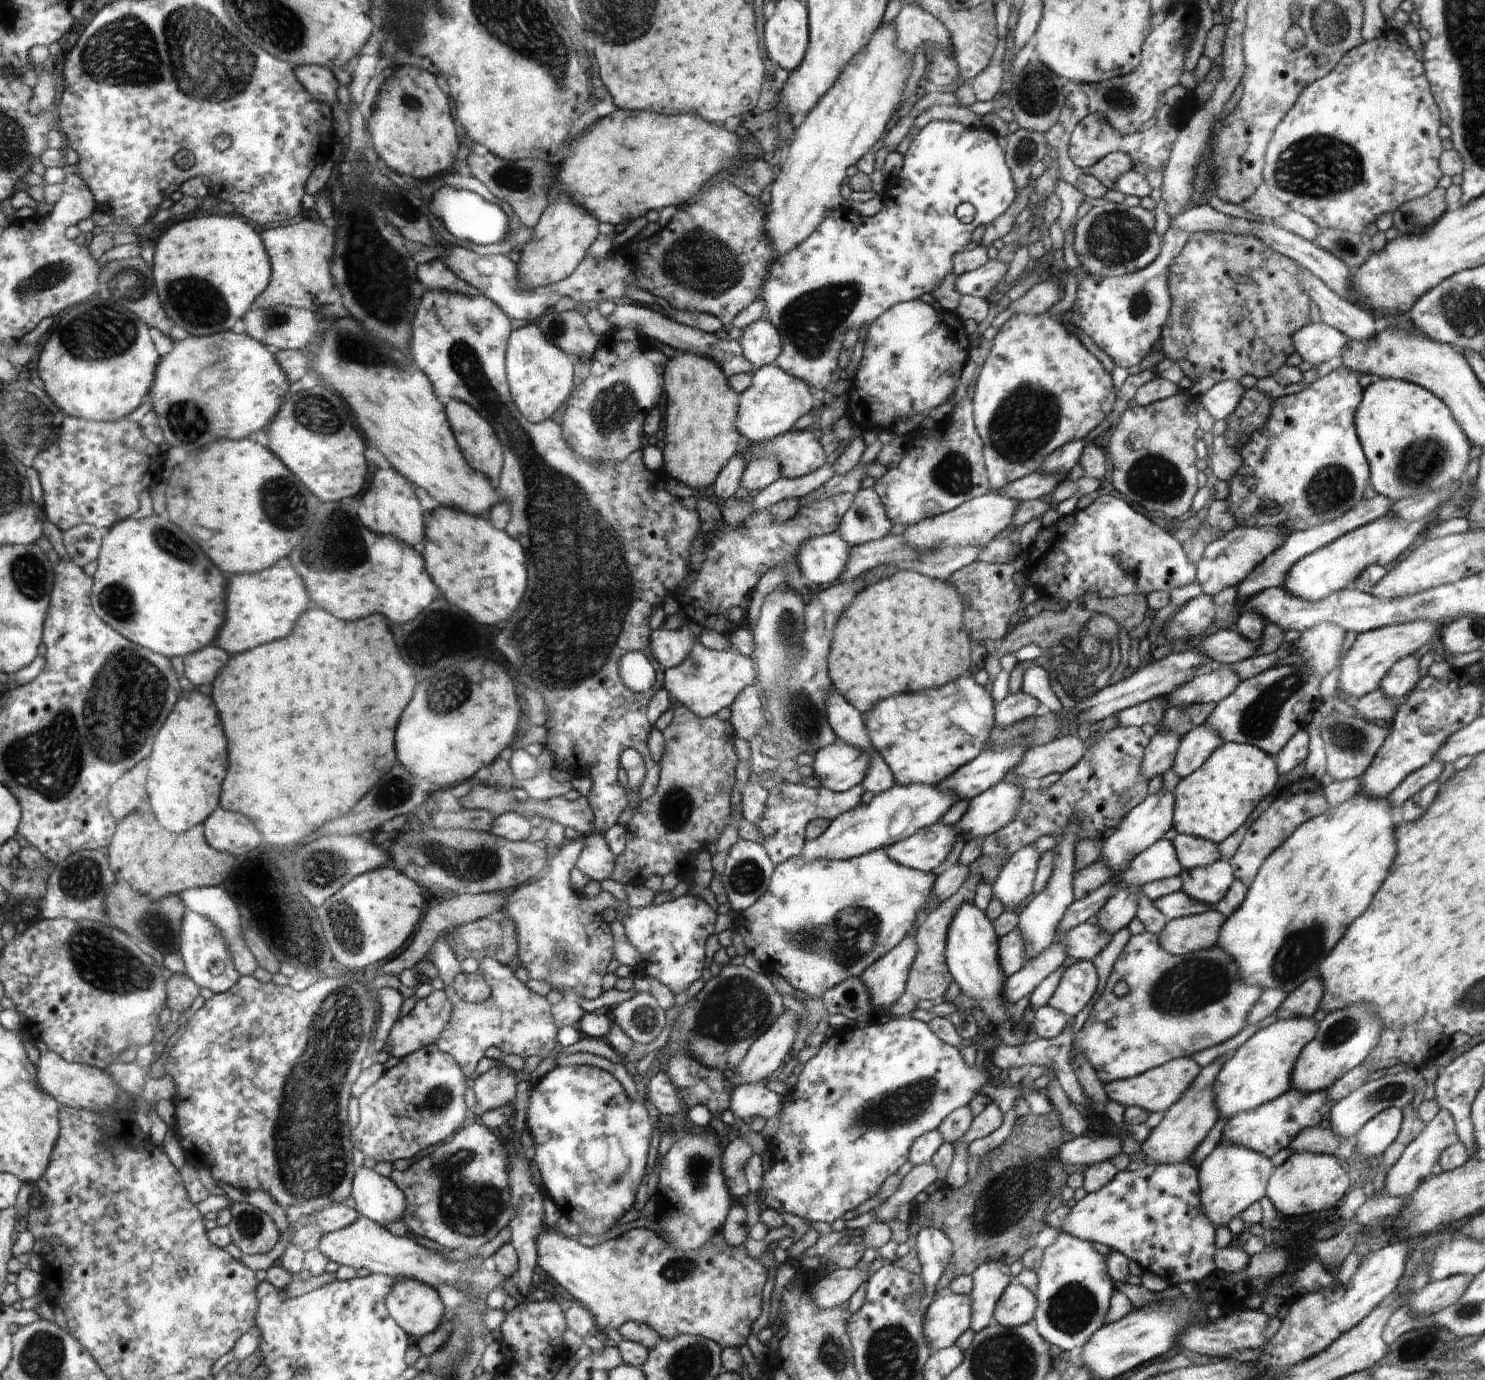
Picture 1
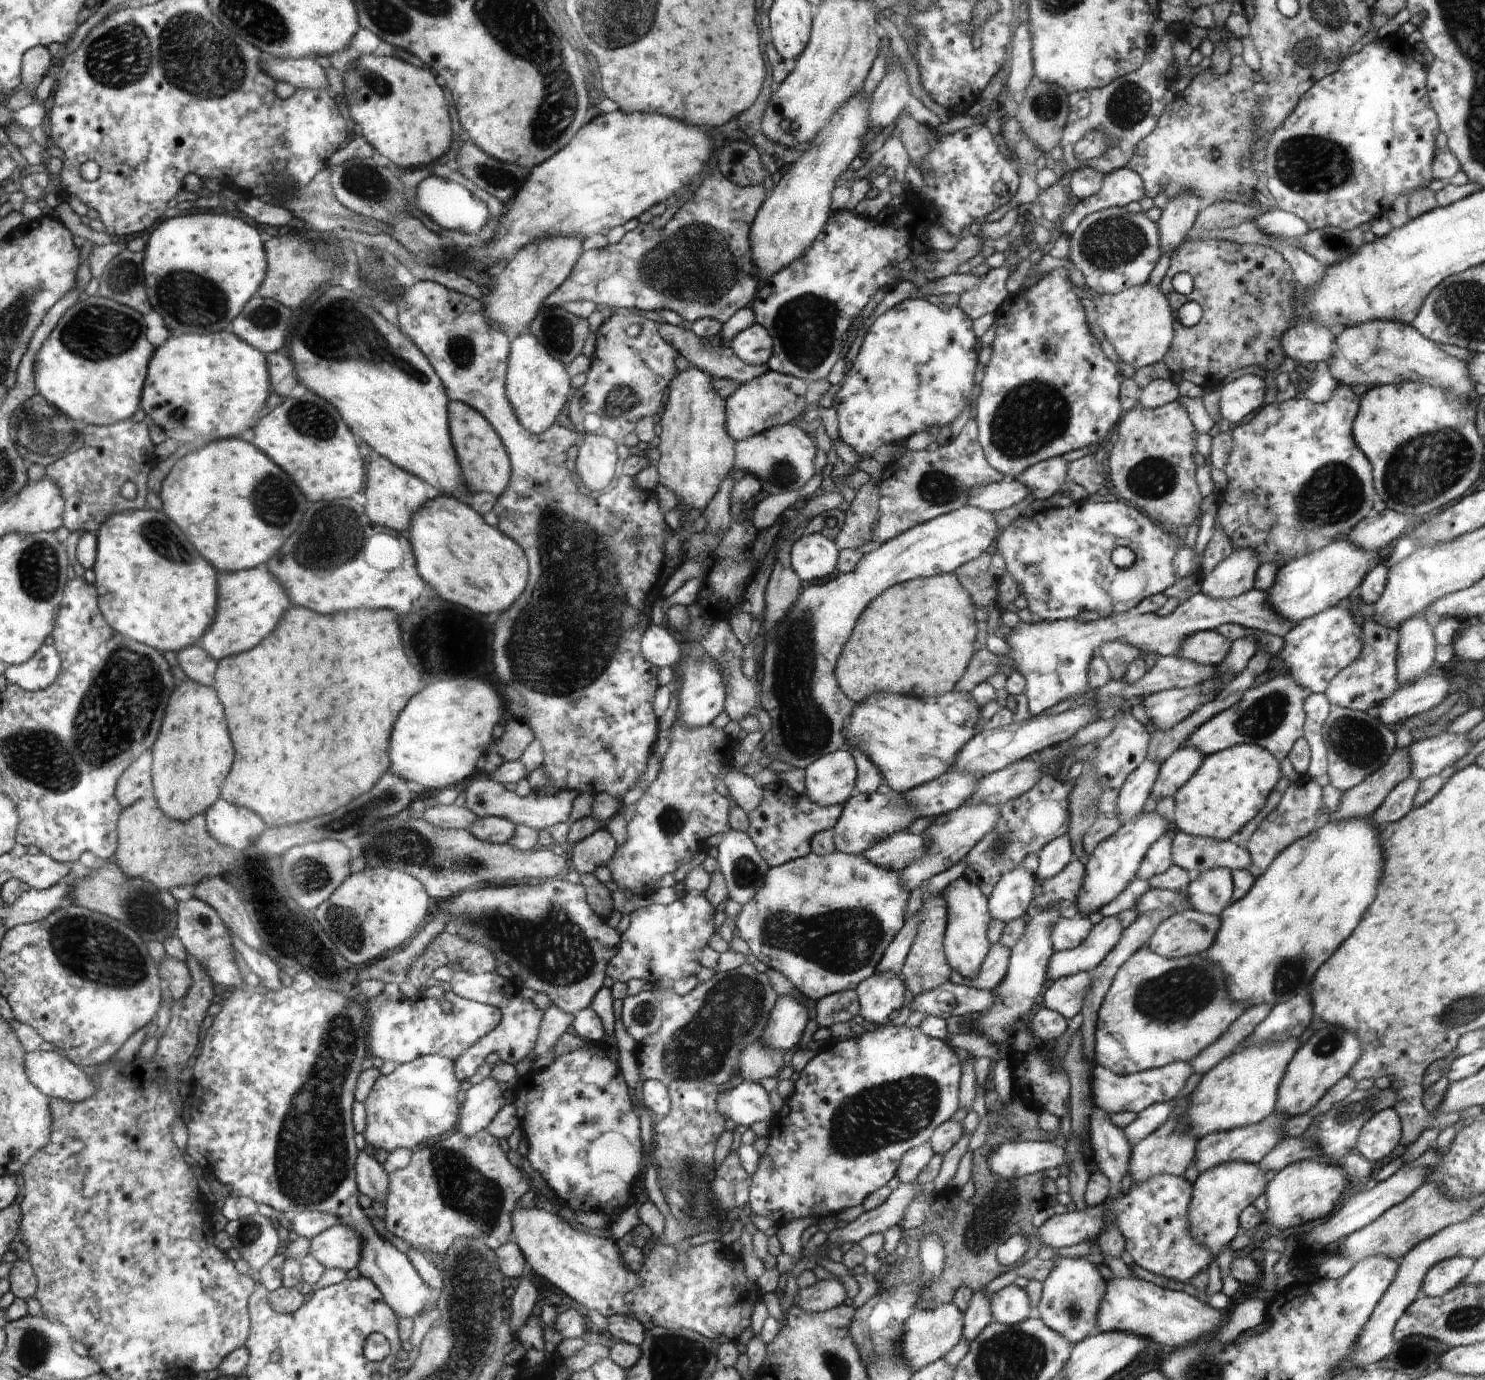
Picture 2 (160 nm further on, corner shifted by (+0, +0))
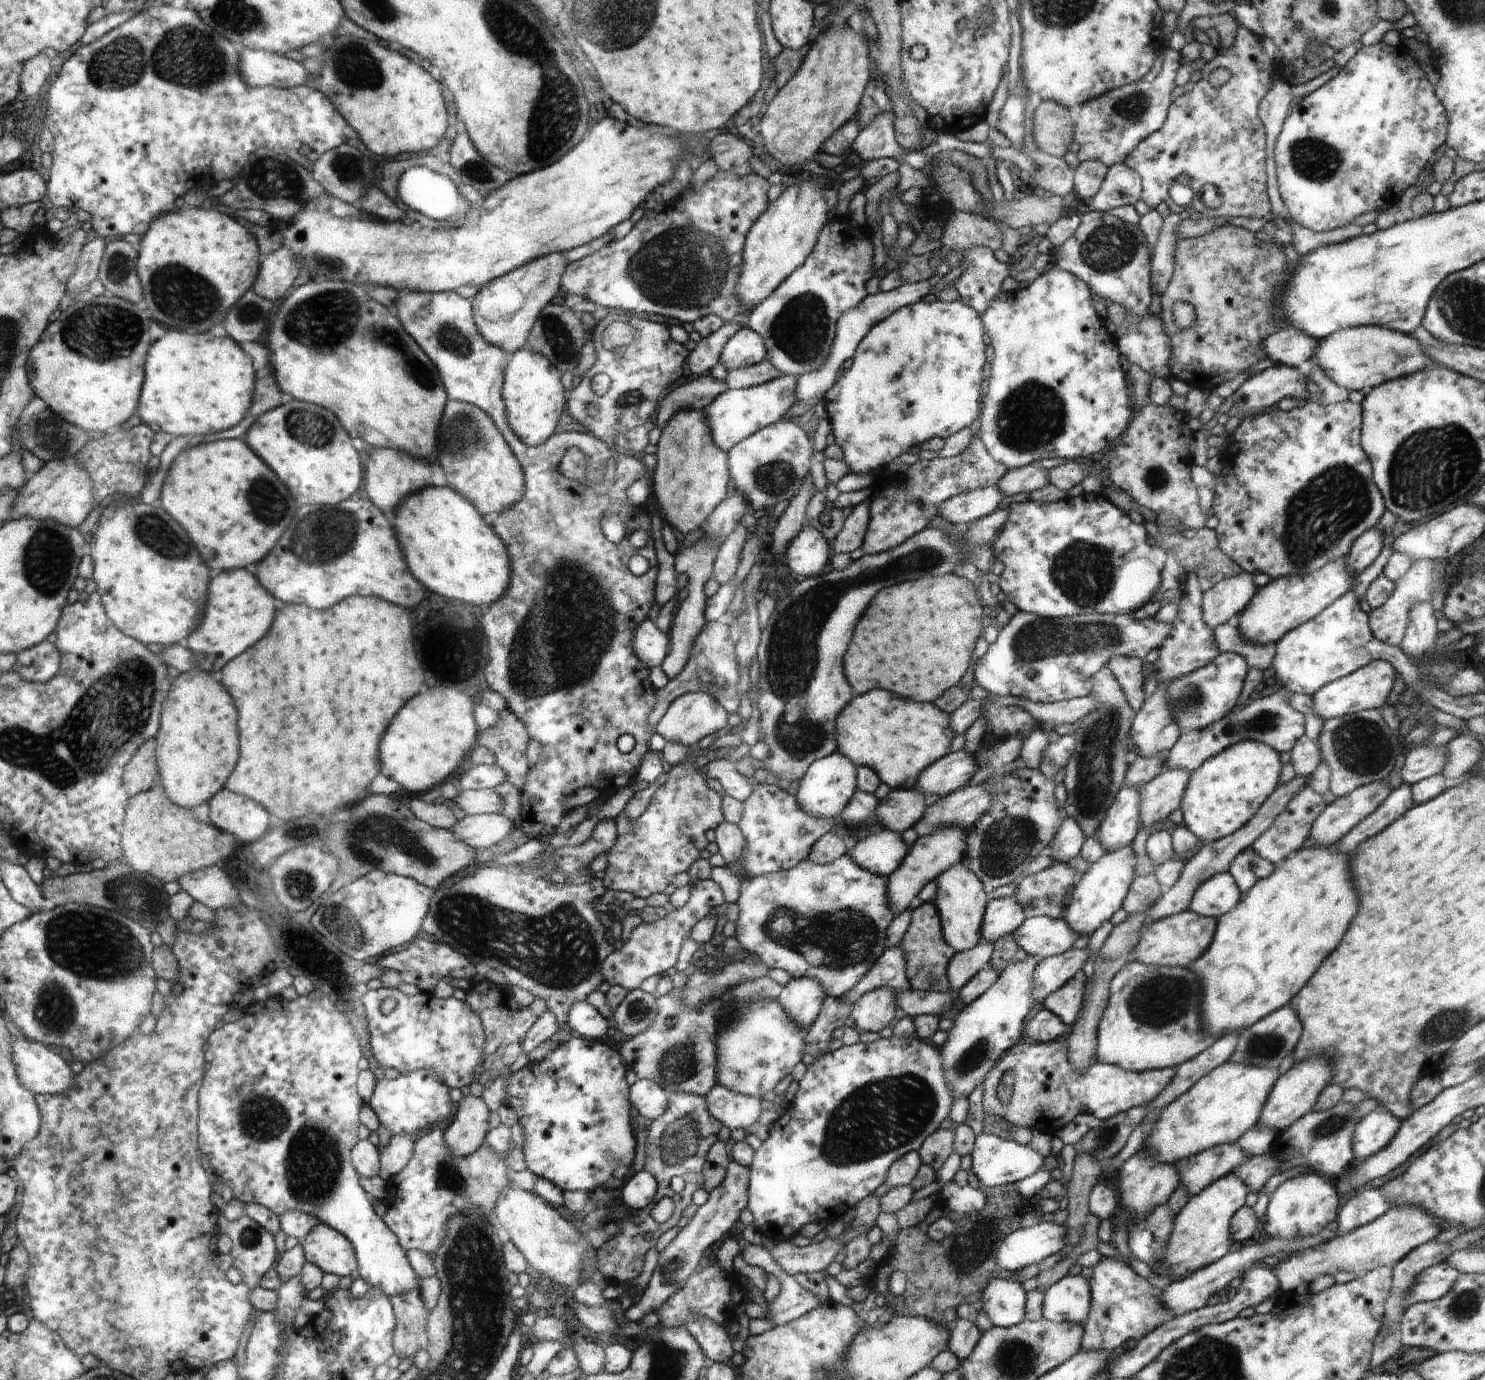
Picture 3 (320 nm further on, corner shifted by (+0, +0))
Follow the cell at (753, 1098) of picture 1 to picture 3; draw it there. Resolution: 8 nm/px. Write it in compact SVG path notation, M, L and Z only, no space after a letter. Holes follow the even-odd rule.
M716 1084L705 1098L711 1115L730 1130L746 1130L758 1120L763 1110L762 1099L734 1092L720 1084Z

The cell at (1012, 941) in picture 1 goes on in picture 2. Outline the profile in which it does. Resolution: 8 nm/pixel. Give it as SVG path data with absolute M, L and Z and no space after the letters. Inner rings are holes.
M999 942L993 944L979 966L979 971L971 978L965 979L965 984L983 991L991 991L1002 982L1008 970L1011 949L1002 946Z

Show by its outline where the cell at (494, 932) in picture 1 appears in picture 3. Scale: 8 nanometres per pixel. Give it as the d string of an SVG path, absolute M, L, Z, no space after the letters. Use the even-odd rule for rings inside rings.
M415 940L414 944L396 952L396 954L387 954L376 962L378 968L386 968L386 970L398 970L394 972L398 979L404 978L405 983L416 985L421 992L431 992L433 988L444 978L453 978L454 981L460 978L471 980L479 967L474 966L463 954L453 949L447 944L436 940Z

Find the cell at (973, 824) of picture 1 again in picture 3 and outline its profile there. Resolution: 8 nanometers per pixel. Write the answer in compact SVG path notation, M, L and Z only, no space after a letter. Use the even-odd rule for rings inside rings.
M938 827L932 834L919 836L909 847L900 866L897 866L888 877L887 899L891 903L893 913L898 916L904 910L911 908L912 900L919 896L924 886L929 882L936 882L938 876L951 866L960 864L964 848L966 848L965 836L960 827Z

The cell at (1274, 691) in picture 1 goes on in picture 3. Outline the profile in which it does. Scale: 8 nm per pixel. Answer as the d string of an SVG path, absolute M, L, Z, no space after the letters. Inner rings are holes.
M1282 688L1276 693L1256 699L1245 707L1230 711L1221 721L1201 731L1190 731L1179 735L1176 744L1165 753L1165 769L1182 769L1189 773L1200 768L1215 754L1221 753L1237 742L1255 740L1271 746L1278 753L1292 750L1293 744L1306 734L1305 716L1287 703L1288 690Z

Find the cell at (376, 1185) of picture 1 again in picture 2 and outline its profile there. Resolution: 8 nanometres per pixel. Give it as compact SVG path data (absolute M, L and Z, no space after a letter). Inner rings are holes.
M361 1149L355 1165L359 1190L372 1200L385 1200L389 1189L389 1176L382 1164Z

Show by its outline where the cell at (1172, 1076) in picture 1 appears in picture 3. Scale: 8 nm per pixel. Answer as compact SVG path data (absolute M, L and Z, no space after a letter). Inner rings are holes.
M1066 1037L1047 1043L1026 1041L1024 1044L1016 1043L1011 1049L1008 1049L1000 1057L996 1066L988 1071L982 1082L984 1087L983 1107L988 1115L998 1115L1015 1124L1016 1127L1030 1128L1030 1110L1028 1110L1028 1106L1032 1106L1032 1110L1034 1110L1034 1131L1044 1134L1050 1132L1050 1135L1054 1136L1054 1132L1066 1126L1068 1122L1072 1122L1079 1113L1090 1113L1096 1118L1101 1118L1105 1121L1112 1118L1115 1114L1126 1112L1132 1107L1147 1105L1166 1088L1176 1071L1177 1067L1166 1067L1151 1071L1134 1072L1123 1069L1118 1065L1096 1062L1083 1071L1077 1072L1069 1063L1067 1057ZM1005 1072L1014 1072L1013 1098L1010 1099L1010 1104L1002 1104L996 1097L996 1088L998 1088L1000 1078L1004 1076Z

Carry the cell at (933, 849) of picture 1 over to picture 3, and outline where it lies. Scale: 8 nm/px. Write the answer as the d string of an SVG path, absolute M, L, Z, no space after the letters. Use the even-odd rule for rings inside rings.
M882 829L858 840L848 854L868 872L889 877L908 851L909 846L902 841L901 834Z

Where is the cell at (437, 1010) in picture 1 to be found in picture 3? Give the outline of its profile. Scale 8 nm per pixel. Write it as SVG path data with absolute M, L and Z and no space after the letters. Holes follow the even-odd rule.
M391 984L390 988L382 986L378 990L368 988L368 992L362 996L362 1006L366 1012L367 1027L370 1035L370 1046L383 1069L396 1068L400 1074L412 1073L422 1069L432 1069L437 1077L452 1088L464 1088L472 1082L472 1072L482 1064L482 1046L486 1044L486 1028L483 1021L471 1009L466 1001L460 1001L455 997L448 999L436 998L432 992L420 992L414 996L406 996L402 991ZM386 998L396 1000L396 1008L390 1014L380 1012L380 1004Z

